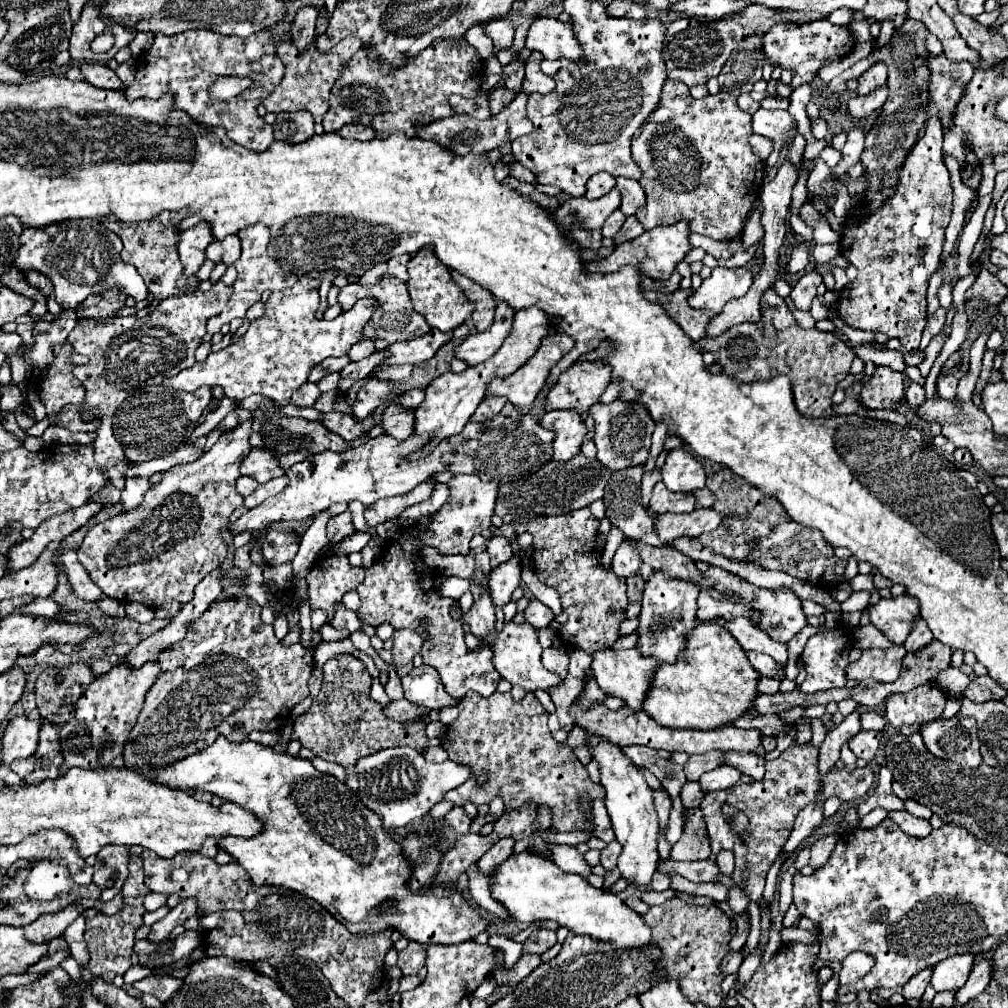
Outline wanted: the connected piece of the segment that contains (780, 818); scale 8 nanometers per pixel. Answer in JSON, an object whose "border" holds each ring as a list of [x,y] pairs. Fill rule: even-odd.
{"border":[[[791,745],[779,761],[767,761],[765,777],[761,781],[751,781],[741,777],[741,781],[725,791],[705,793],[701,801],[703,819],[707,823],[707,833],[711,837],[711,851],[717,853],[721,849],[731,849],[735,853],[735,871],[733,881],[743,883],[745,893],[751,901],[757,901],[763,895],[765,875],[775,861],[777,853],[783,849],[789,833],[793,829],[797,813],[813,801],[813,795],[819,789],[819,775],[817,775],[817,749],[807,745]],[[721,803],[729,803],[731,807],[743,811],[749,817],[749,829],[743,835],[733,835],[725,817],[721,815]]]}

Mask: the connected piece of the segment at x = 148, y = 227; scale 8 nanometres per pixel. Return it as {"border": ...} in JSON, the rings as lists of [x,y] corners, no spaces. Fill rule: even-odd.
{"border":[[[183,209],[179,213],[163,211],[151,220],[133,223],[117,223],[117,221],[109,221],[109,219],[103,221],[109,229],[113,229],[121,237],[121,241],[123,241],[121,259],[135,265],[135,269],[143,277],[149,293],[155,299],[167,299],[169,295],[179,295],[179,293],[197,289],[197,283],[199,283],[197,277],[191,277],[191,281],[189,281],[181,275],[181,261],[179,261],[179,255],[177,255],[179,233],[173,229],[173,223],[178,223],[186,215],[187,210]],[[170,218],[174,218],[174,221],[171,221]]]}

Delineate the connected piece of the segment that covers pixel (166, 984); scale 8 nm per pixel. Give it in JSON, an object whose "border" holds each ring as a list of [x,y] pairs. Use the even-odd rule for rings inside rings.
{"border":[[[149,975],[137,983],[133,983],[135,989],[139,989],[141,993],[151,993],[155,995],[159,1001],[169,1001],[179,989],[181,989],[181,983],[183,979],[177,979],[177,977],[171,977],[171,975]]]}

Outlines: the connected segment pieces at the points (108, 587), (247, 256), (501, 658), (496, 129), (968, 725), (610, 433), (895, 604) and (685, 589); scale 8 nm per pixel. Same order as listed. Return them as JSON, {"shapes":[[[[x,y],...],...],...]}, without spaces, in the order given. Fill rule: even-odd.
{"shapes":[[[[251,419],[243,425],[237,425],[229,437],[219,439],[197,461],[175,465],[165,471],[163,479],[157,485],[151,485],[151,489],[145,493],[145,499],[139,507],[109,517],[107,521],[97,523],[89,529],[85,541],[77,551],[77,557],[93,583],[99,585],[107,597],[123,603],[137,601],[151,609],[157,609],[167,601],[187,603],[193,597],[195,585],[225,561],[227,543],[223,541],[221,533],[223,527],[227,527],[229,515],[243,505],[243,495],[237,493],[235,479],[239,477],[241,459],[245,459],[245,455],[251,451],[249,433]]],[[[251,225],[251,227],[243,229],[243,231],[239,231],[239,239],[241,239],[241,257],[235,261],[237,279],[233,283],[233,295],[227,301],[225,309],[217,317],[211,317],[207,321],[207,333],[209,335],[219,333],[221,327],[225,323],[229,323],[231,319],[243,319],[245,313],[247,313],[247,309],[261,299],[263,291],[281,291],[281,289],[291,287],[297,281],[297,277],[293,273],[287,273],[285,269],[281,269],[281,265],[267,255],[269,229],[265,225]]],[[[513,621],[505,623],[503,631],[497,635],[491,649],[493,649],[493,665],[495,665],[495,669],[511,685],[519,685],[525,691],[533,693],[537,689],[551,691],[551,689],[555,689],[555,687],[559,687],[563,683],[557,673],[551,673],[551,671],[547,671],[543,667],[543,663],[541,663],[541,645],[537,641],[537,631],[529,623],[521,623],[521,625],[515,625]]],[[[521,91],[513,99],[513,103],[509,103],[501,113],[489,117],[487,121],[479,121],[479,119],[469,117],[469,115],[451,115],[451,117],[431,121],[427,125],[419,125],[419,127],[415,127],[415,133],[421,139],[439,143],[443,149],[447,149],[453,155],[467,155],[471,151],[473,153],[487,153],[487,151],[497,149],[503,143],[513,141],[513,139],[517,139],[517,137],[521,137],[533,129],[533,123],[529,121],[529,117],[525,113],[525,103],[527,103],[527,95]]],[[[935,719],[925,723],[919,733],[933,755],[955,761],[961,767],[975,769],[981,765],[975,719]]],[[[615,399],[611,403],[595,403],[589,409],[589,415],[595,421],[595,447],[597,447],[597,459],[611,471],[643,465],[649,455],[651,447],[651,433],[655,427],[655,421],[651,419],[649,411],[639,401],[623,401]]],[[[901,595],[881,599],[877,605],[869,605],[867,611],[871,623],[893,643],[901,645],[909,635],[909,623],[913,621],[913,615],[919,615],[919,603],[909,595]]],[[[653,573],[645,583],[643,607],[637,627],[637,649],[645,657],[655,657],[659,663],[675,663],[679,651],[687,645],[687,633],[697,627],[697,595],[699,587],[695,583],[685,583],[681,579],[661,579]]]]}

